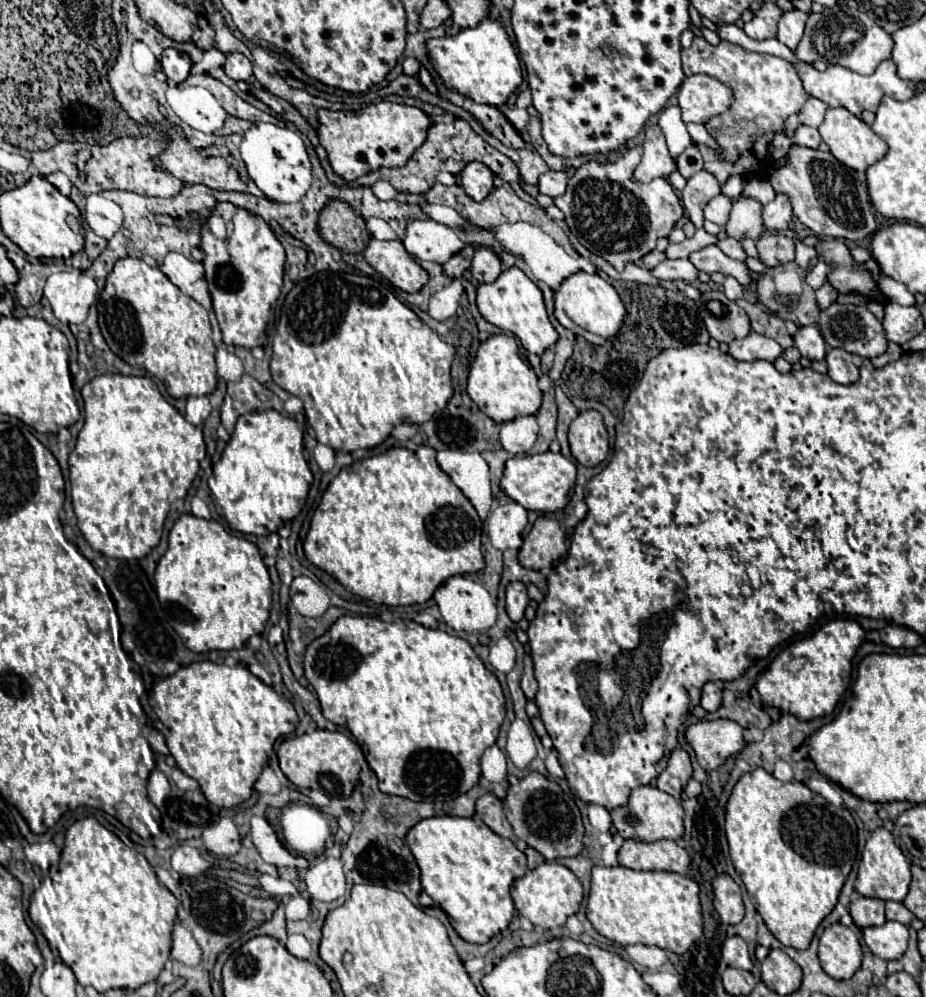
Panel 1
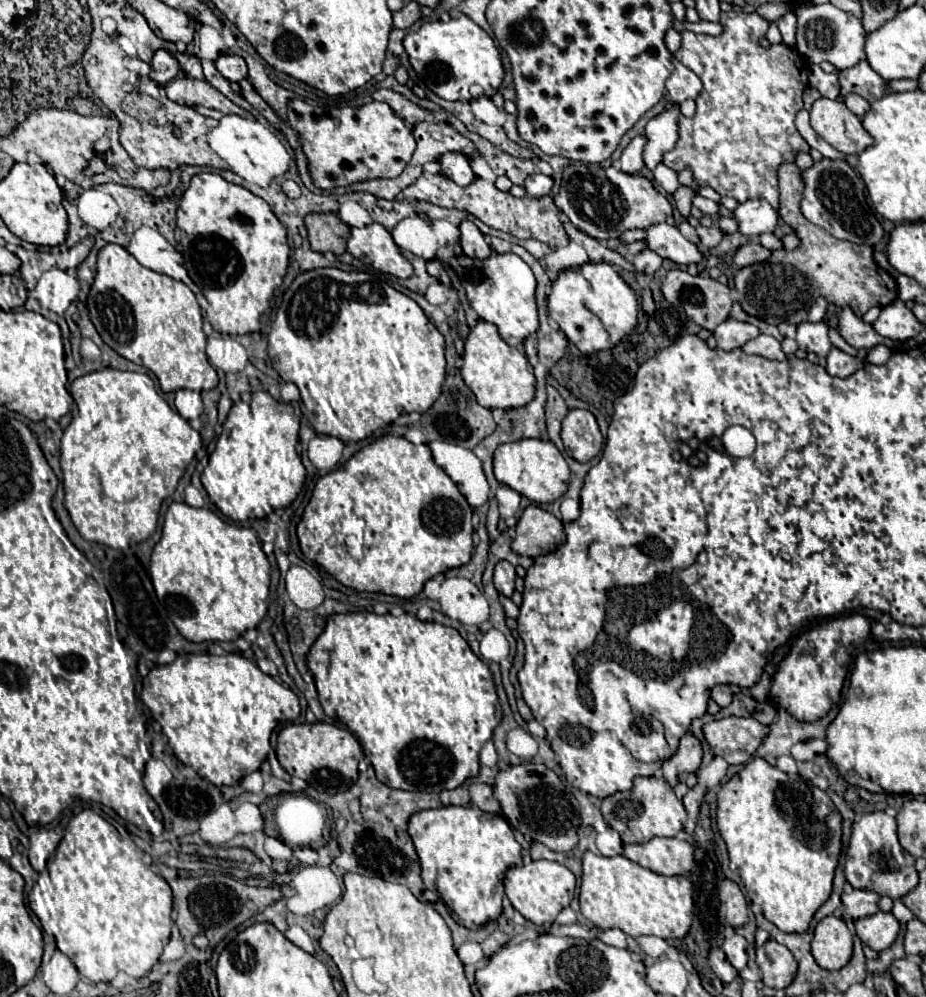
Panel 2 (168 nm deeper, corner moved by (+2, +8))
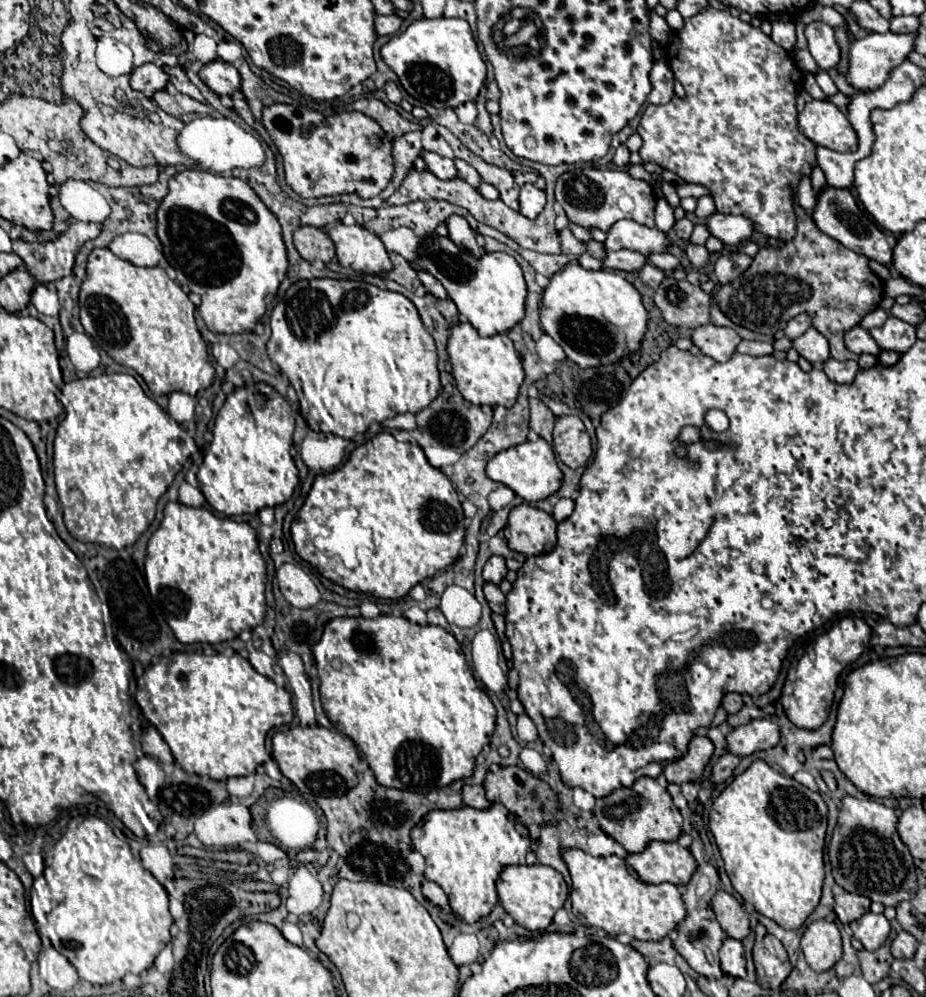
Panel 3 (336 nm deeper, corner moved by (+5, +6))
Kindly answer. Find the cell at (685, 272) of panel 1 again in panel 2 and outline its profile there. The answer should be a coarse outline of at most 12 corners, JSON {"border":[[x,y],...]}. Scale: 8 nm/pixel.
{"border":[[642,250],[632,258],[632,266],[642,274],[654,274],[664,258]]}

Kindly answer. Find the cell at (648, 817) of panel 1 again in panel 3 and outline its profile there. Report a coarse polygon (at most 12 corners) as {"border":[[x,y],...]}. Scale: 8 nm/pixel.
{"border":[[655,778],[597,800],[601,830],[629,854],[675,842],[681,812]]}

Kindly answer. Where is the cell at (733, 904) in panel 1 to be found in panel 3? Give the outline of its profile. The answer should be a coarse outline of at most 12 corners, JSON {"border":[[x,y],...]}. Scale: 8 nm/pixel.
{"border":[[729,892],[713,896],[713,910],[729,938],[749,934],[749,918]]}

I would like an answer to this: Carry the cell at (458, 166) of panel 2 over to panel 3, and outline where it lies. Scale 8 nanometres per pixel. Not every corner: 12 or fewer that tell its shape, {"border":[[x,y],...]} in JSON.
{"border":[[423,152],[427,170],[441,180],[457,178],[451,158]]}

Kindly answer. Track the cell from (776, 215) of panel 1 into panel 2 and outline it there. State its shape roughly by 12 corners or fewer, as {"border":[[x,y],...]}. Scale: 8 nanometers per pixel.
{"border":[[764,200],[740,204],[738,232],[756,238],[774,232],[778,214]]}

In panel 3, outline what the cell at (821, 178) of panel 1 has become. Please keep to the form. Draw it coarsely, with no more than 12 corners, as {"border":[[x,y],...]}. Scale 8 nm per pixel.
{"border":[[825,186],[815,226],[881,264],[893,256],[887,236],[849,188]]}

